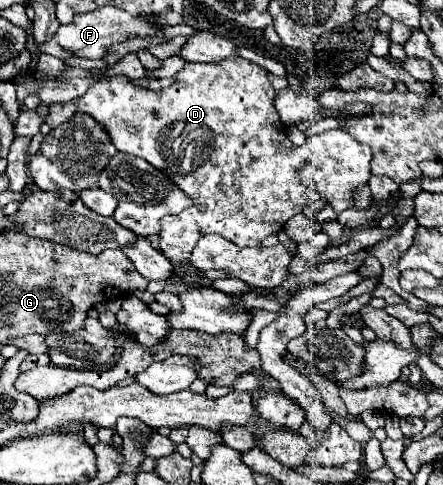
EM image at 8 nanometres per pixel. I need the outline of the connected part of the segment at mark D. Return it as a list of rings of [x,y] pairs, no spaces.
[[[229,57],[225,61],[219,61],[219,63],[187,63],[185,69],[181,73],[175,75],[175,83],[169,87],[169,89],[163,89],[163,91],[151,91],[151,89],[145,89],[145,87],[135,87],[131,83],[129,77],[111,77],[111,81],[99,81],[97,85],[93,85],[83,97],[71,101],[71,103],[55,103],[49,107],[49,115],[47,115],[47,125],[51,129],[55,129],[57,125],[61,125],[65,119],[69,119],[73,113],[89,113],[93,115],[99,123],[105,125],[113,145],[123,151],[123,153],[131,153],[135,157],[143,157],[145,161],[149,161],[153,167],[165,171],[195,203],[193,207],[185,209],[183,213],[179,215],[171,215],[171,217],[163,217],[161,219],[161,251],[163,255],[175,265],[175,273],[187,281],[187,283],[193,283],[197,277],[189,277],[185,275],[177,265],[181,261],[187,261],[191,257],[191,251],[193,247],[197,245],[197,241],[207,235],[207,233],[217,233],[229,241],[233,241],[235,245],[239,247],[257,247],[261,245],[261,241],[271,235],[271,233],[279,233],[283,229],[283,225],[297,213],[301,213],[304,207],[309,203],[308,195],[321,195],[325,201],[329,201],[337,211],[343,211],[347,207],[353,205],[353,193],[357,191],[357,187],[361,183],[367,183],[371,171],[369,171],[369,159],[371,159],[371,149],[359,141],[355,141],[353,137],[349,137],[347,131],[343,129],[331,129],[331,131],[323,131],[319,135],[313,135],[309,137],[301,147],[295,147],[289,139],[287,139],[286,131],[283,129],[283,123],[279,121],[279,113],[275,109],[275,89],[271,85],[271,81],[267,79],[269,71],[257,63],[251,63],[247,59],[241,59],[241,57]]]

